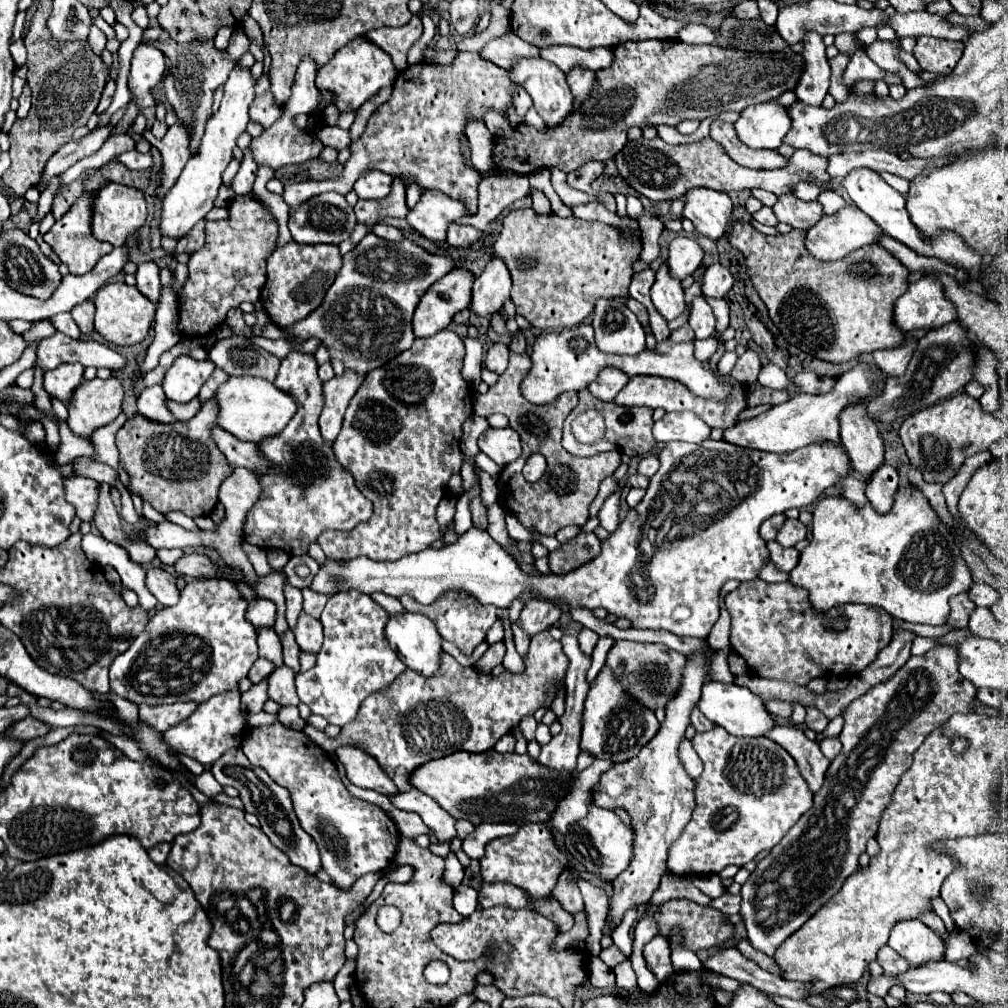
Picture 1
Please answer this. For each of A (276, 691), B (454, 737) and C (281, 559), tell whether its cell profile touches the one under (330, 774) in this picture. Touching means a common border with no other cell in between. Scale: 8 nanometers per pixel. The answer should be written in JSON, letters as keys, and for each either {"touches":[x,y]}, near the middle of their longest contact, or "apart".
{"A":"apart","B":{"touches":[315,743]},"C":"apart"}

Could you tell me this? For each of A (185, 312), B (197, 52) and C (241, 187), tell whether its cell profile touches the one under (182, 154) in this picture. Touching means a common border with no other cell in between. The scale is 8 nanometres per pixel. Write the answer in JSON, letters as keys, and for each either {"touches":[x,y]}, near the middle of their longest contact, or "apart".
{"A":"apart","B":{"touches":[190,134]},"C":"apart"}

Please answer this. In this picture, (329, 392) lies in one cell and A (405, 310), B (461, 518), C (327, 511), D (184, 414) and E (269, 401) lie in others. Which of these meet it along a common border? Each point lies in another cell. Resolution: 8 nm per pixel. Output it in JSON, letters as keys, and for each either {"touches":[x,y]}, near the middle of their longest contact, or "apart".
{"A":{"touches":[354,372]},"B":"apart","C":{"touches":[319,416]},"D":"apart","E":"apart"}

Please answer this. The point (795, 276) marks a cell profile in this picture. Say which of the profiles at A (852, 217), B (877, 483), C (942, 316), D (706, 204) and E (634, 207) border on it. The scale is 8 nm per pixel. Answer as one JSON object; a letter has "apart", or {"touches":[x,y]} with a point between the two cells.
{"A":{"touches":[830,260]},"B":"apart","C":{"touches":[893,306]},"D":{"touches":[731,227]},"E":"apart"}

